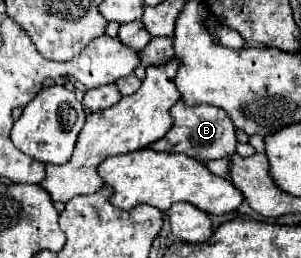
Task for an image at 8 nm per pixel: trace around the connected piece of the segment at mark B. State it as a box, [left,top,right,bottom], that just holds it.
[150,101,236,161]

